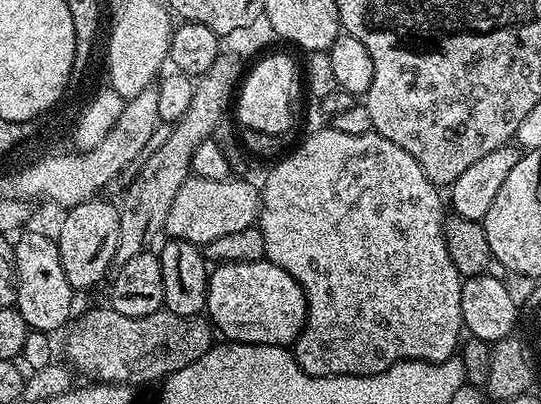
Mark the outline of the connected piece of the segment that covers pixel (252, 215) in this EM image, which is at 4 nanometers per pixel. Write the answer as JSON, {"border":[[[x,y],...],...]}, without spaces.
{"border":[[[190,177],[175,193],[175,201],[171,201],[171,213],[167,213],[164,234],[170,239],[185,239],[189,243],[204,245],[215,241],[215,237],[224,237],[226,233],[239,233],[239,229],[247,229],[258,222],[261,210],[261,197],[258,188],[252,187],[245,179],[230,177],[227,179],[203,179]]]}

